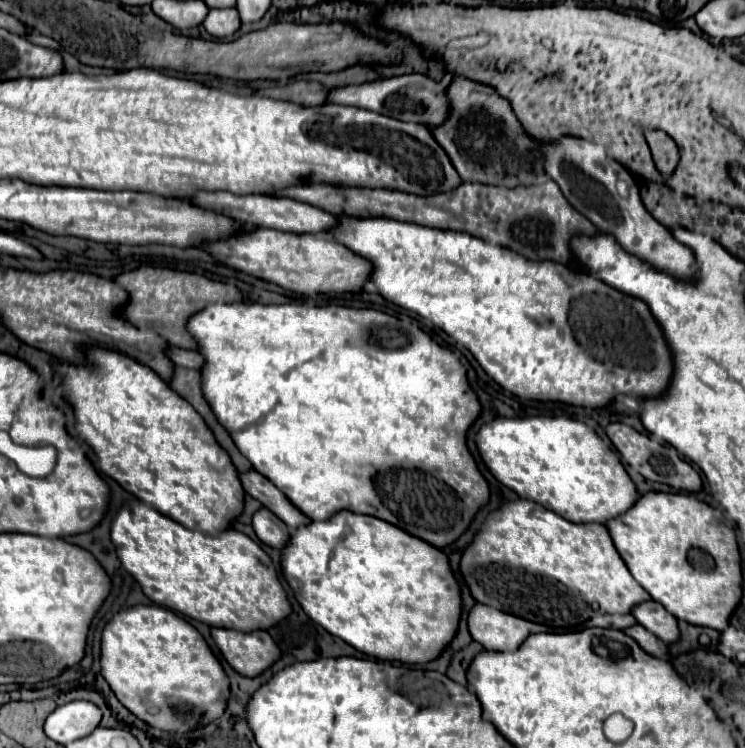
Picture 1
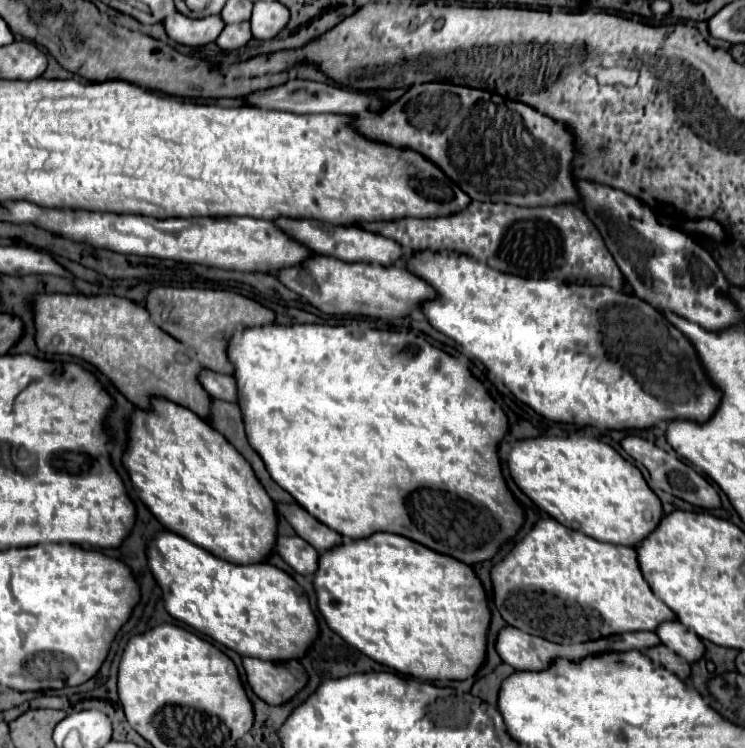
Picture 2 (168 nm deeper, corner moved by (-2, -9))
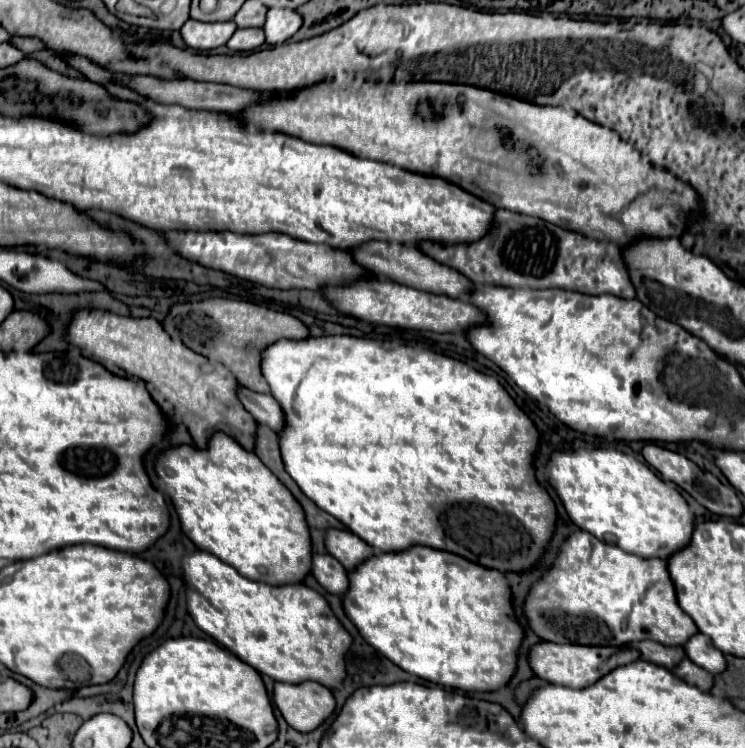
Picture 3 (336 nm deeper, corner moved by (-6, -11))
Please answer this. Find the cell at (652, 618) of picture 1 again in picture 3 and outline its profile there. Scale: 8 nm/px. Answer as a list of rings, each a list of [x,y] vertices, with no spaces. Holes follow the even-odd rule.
[[[700,632],[686,642],[684,650],[686,650],[686,656],[694,664],[700,664],[702,668],[706,668],[712,674],[722,674],[726,670],[724,654],[712,644],[712,640],[708,640],[708,636],[704,636]]]

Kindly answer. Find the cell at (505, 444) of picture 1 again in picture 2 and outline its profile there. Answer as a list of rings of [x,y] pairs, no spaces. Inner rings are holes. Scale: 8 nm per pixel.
[[[577,434],[567,437],[526,438],[526,440],[518,440],[516,444],[508,446],[506,462],[508,462],[508,470],[510,470],[510,476],[516,482],[516,486],[540,510],[548,512],[562,526],[568,526],[568,528],[582,532],[590,538],[596,538],[600,542],[634,546],[650,530],[654,530],[654,526],[658,524],[658,520],[662,516],[662,504],[660,504],[658,496],[644,482],[640,470],[636,466],[632,466],[630,462],[626,462],[612,446],[602,439]]]

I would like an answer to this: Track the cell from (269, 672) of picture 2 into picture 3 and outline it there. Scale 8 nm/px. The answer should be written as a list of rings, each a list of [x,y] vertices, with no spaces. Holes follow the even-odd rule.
[[[276,682],[274,704],[280,708],[284,720],[292,728],[296,728],[298,732],[312,732],[332,716],[336,708],[336,698],[328,688],[316,682]]]

